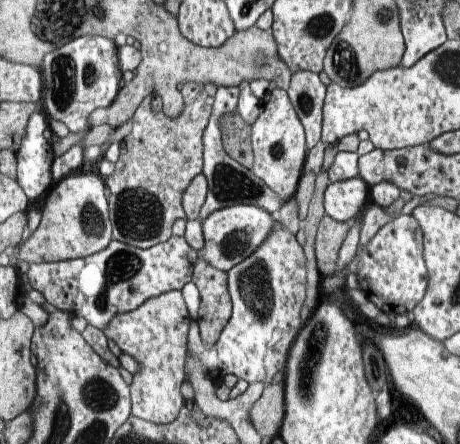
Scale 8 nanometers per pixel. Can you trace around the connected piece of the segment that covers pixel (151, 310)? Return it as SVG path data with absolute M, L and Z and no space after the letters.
M180 290L166 292L157 298L150 298L145 305L141 305L137 310L118 314L116 318L104 330L103 334L107 341L112 340L122 353L132 356L138 363L141 363L141 370L134 374L132 382L132 416L146 420L148 422L164 425L177 421L180 417L182 404L182 394L180 386L184 382L184 358L186 358L186 334L188 334L188 324L190 316L184 306L185 296Z

